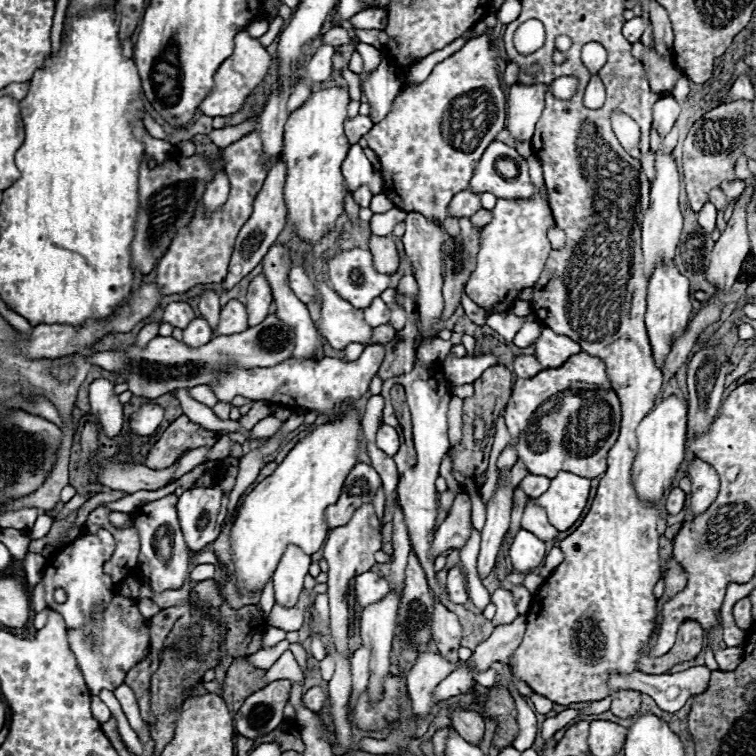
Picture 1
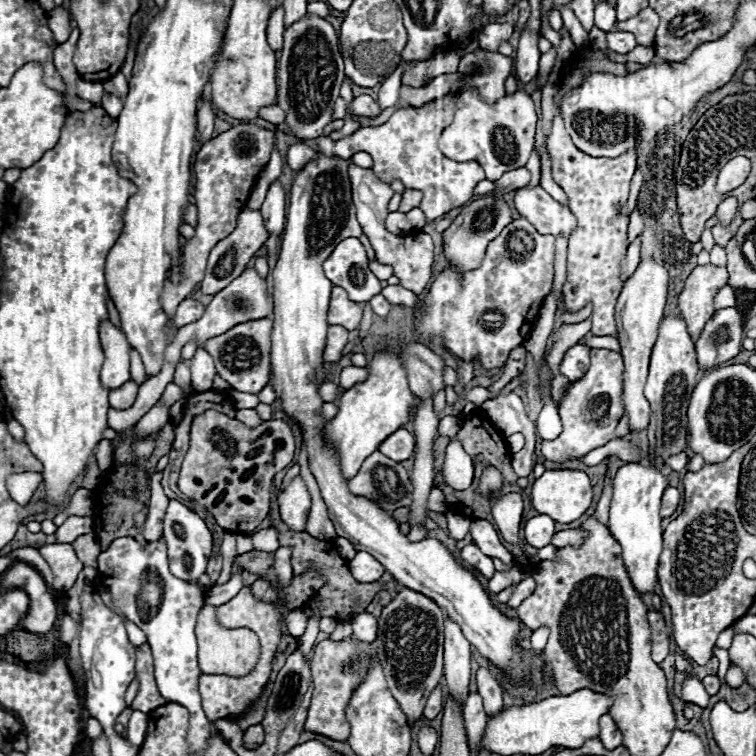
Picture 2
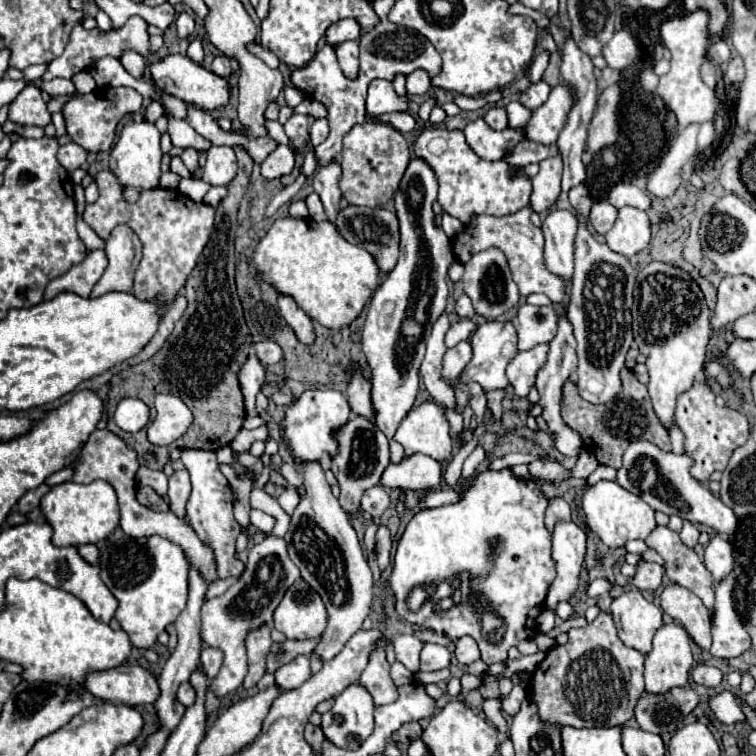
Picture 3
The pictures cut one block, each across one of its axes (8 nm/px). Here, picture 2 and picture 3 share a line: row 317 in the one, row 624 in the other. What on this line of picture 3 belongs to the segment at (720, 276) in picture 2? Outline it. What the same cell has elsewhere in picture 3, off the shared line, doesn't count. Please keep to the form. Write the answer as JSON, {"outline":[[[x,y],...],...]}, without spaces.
{"outline":[[[668,584],[662,592],[662,610],[686,628],[690,638],[702,648],[710,650],[710,620],[712,614],[706,610],[702,600],[690,590]]]}

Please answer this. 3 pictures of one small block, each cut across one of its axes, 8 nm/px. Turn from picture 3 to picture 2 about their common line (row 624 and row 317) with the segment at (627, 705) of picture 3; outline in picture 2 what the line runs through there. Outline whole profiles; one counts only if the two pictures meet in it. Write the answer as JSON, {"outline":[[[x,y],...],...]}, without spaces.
{"outline":[[[592,44],[582,46],[574,52],[568,60],[566,68],[562,70],[560,88],[554,96],[556,102],[556,116],[550,124],[550,134],[546,136],[546,148],[552,160],[552,178],[554,182],[566,192],[568,206],[576,216],[576,228],[568,238],[568,276],[564,284],[564,300],[566,310],[576,314],[588,302],[592,302],[592,314],[588,316],[592,322],[590,332],[596,336],[614,336],[618,338],[616,322],[614,322],[614,304],[622,290],[622,260],[626,256],[626,238],[628,238],[628,216],[622,216],[620,206],[626,204],[630,194],[630,180],[636,170],[638,160],[638,144],[630,146],[618,158],[592,158],[578,150],[564,126],[564,118],[560,112],[562,96],[566,96],[572,88],[578,88],[586,72],[578,68],[584,62],[588,72],[608,72],[614,76],[630,74],[630,68],[610,60],[604,52],[594,50]]]}

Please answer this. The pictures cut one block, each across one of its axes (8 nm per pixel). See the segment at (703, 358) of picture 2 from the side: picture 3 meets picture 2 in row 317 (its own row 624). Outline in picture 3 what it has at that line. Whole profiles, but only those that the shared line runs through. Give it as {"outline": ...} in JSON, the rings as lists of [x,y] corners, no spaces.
{"outline":[[[736,564],[730,576],[726,576],[726,580],[718,582],[716,586],[716,606],[714,606],[714,616],[712,616],[714,642],[710,648],[710,654],[716,658],[728,660],[734,656],[742,656],[752,646],[750,634],[740,622],[734,610],[734,602],[732,602],[732,590],[740,574],[742,574],[742,566]]]}

